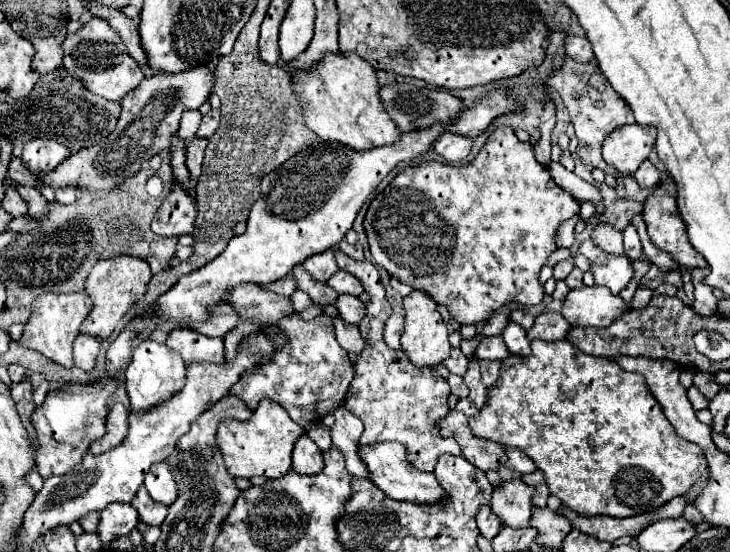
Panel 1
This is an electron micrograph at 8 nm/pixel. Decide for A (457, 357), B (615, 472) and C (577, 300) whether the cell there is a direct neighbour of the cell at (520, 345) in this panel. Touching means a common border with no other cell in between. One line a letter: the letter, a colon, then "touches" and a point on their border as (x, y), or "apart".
A: apart
B: touches (522, 355)
C: apart

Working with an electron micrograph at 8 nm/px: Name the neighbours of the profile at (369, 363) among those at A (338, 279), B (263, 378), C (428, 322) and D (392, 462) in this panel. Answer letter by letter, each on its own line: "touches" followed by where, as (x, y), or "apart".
A: touches (354, 276)
B: touches (348, 385)
C: touches (411, 362)
D: touches (405, 451)

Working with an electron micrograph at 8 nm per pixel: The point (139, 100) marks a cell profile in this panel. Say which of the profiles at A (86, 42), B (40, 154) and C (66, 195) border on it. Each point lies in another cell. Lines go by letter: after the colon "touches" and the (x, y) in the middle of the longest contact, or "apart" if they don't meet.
A: touches (131, 90)
B: touches (42, 173)
C: touches (67, 185)

